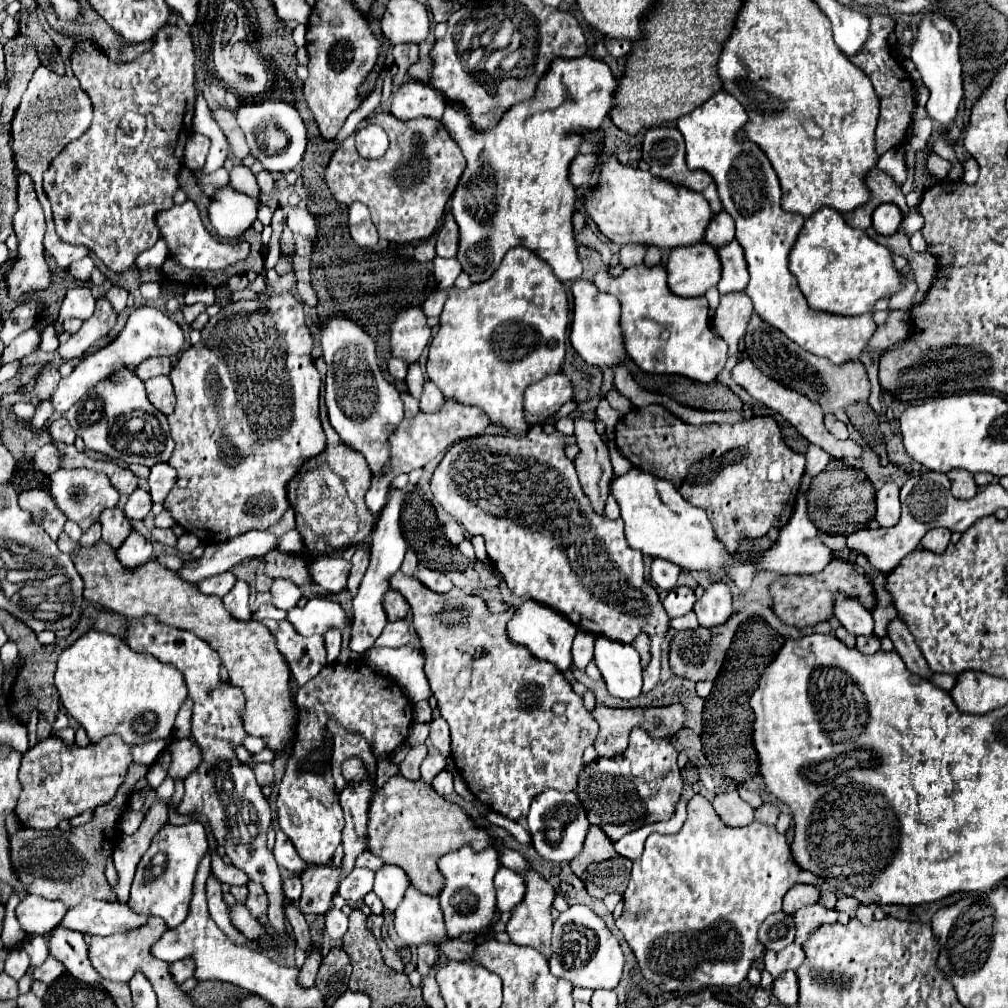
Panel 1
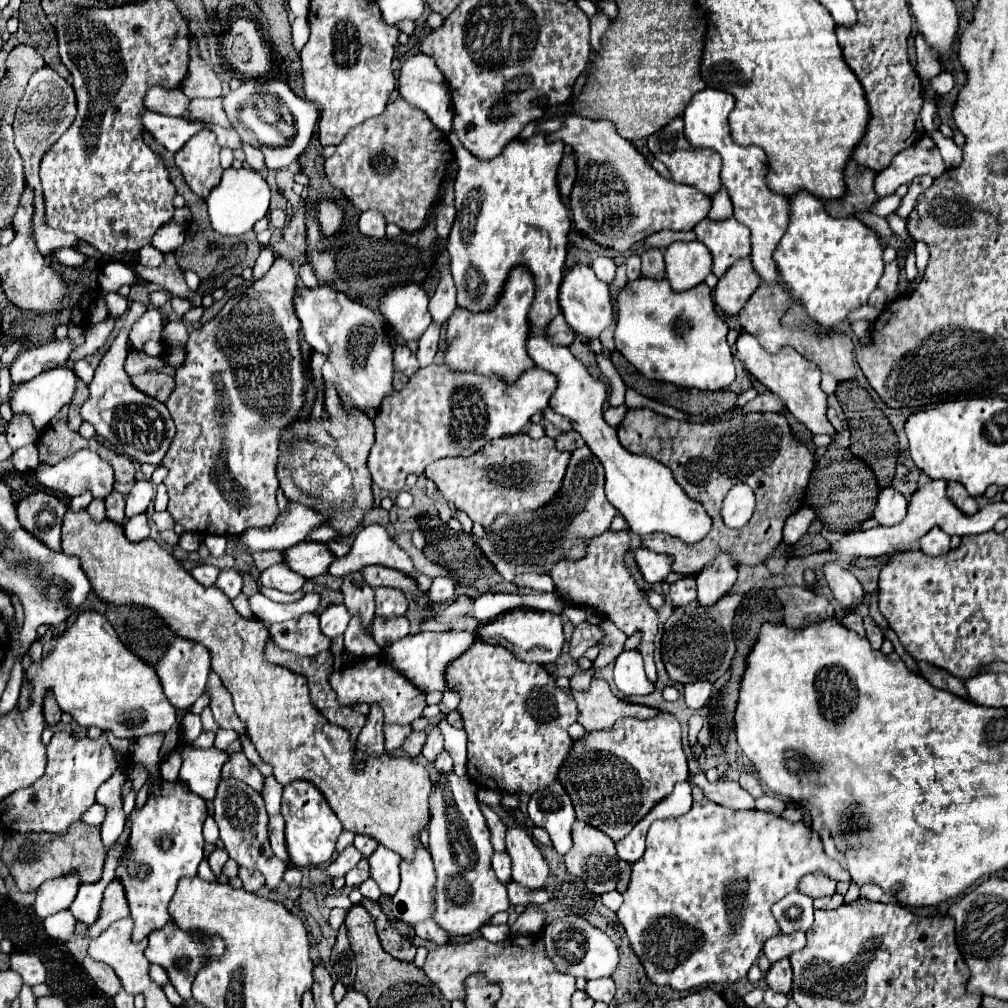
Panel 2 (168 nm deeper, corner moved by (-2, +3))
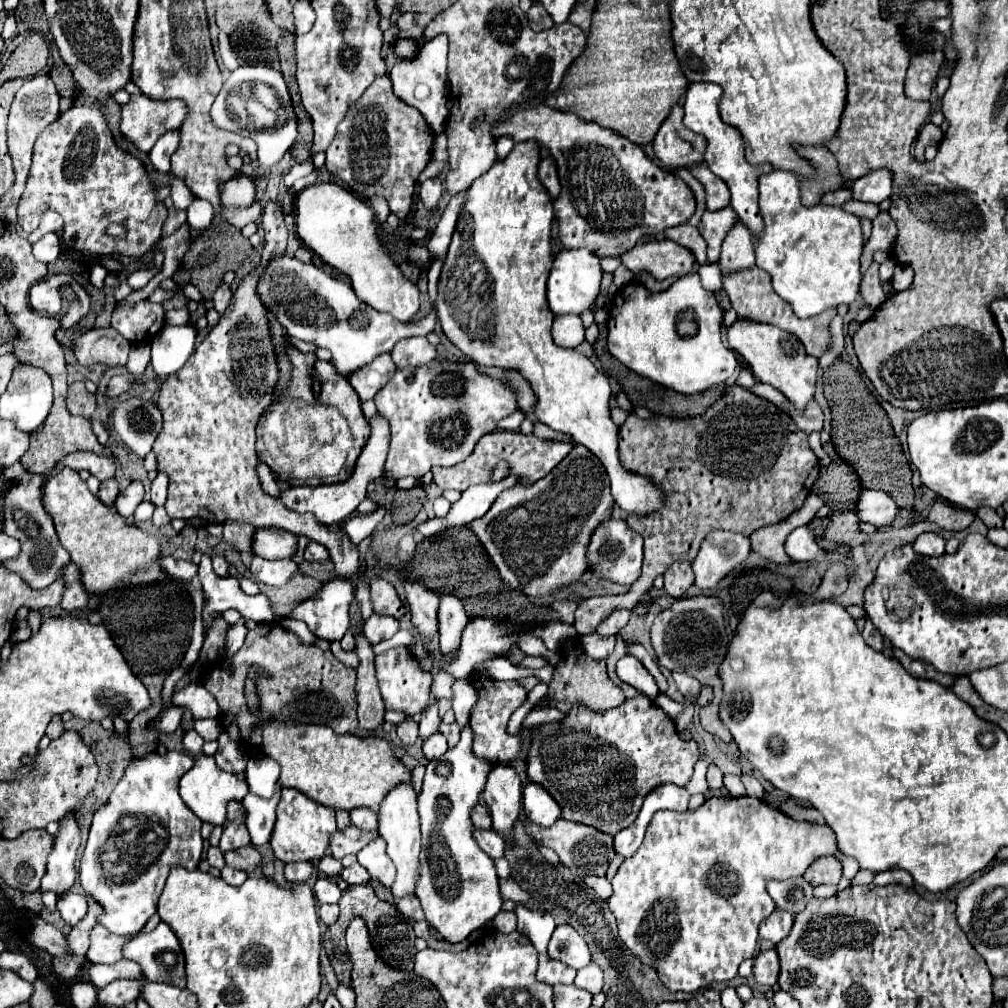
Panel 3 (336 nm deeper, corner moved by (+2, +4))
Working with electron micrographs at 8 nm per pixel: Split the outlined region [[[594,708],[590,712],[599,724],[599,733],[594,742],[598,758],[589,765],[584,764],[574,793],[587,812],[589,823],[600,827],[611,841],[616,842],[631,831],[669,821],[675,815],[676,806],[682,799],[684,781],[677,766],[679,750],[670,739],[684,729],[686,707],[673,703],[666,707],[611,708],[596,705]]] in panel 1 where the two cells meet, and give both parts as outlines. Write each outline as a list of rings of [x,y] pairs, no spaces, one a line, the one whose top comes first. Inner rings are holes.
[[[673,703],[666,707],[611,708],[596,705],[594,708],[590,712],[599,724],[599,733],[594,742],[598,758],[618,759],[623,756],[628,746],[630,733],[636,728],[643,729],[651,738],[671,739],[684,729],[686,720],[686,707],[681,703]]]
[[[636,728],[630,733],[623,756],[618,759],[595,758],[589,765],[584,764],[574,793],[587,812],[589,823],[600,827],[611,841],[619,841],[621,837],[631,831],[639,830],[640,827],[669,821],[671,816],[675,815],[676,806],[682,799],[681,791],[683,791],[684,781],[677,766],[679,750],[670,741],[670,738],[651,738],[646,731]]]

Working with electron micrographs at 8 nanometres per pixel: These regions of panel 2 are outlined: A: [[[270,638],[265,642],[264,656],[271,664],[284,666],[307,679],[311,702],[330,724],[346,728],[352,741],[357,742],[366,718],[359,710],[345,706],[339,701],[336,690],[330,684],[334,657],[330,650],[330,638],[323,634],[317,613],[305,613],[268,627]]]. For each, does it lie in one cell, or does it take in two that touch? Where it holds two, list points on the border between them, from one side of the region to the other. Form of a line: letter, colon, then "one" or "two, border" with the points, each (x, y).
A: two, border (270, 637), (282, 649), (301, 655), (313, 655), (324, 649), (328, 651)

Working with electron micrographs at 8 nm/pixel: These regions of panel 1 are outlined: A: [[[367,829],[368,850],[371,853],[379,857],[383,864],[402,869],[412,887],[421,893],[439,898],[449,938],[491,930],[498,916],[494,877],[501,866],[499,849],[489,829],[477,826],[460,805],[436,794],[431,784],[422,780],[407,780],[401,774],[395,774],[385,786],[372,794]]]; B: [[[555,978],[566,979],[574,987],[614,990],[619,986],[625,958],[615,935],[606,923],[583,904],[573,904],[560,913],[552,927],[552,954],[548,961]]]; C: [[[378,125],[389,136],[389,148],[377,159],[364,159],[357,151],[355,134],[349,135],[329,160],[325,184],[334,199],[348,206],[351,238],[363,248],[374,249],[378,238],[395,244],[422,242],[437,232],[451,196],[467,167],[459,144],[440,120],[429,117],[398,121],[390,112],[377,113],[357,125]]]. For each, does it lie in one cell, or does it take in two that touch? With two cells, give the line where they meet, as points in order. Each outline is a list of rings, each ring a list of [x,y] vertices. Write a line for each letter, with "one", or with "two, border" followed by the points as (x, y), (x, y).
A: two, border (496, 846), (475, 851), (464, 844), (443, 855), (437, 865), (445, 882), (438, 896)
B: one
C: two, border (348, 206), (355, 201), (359, 201), (367, 208), (378, 237)

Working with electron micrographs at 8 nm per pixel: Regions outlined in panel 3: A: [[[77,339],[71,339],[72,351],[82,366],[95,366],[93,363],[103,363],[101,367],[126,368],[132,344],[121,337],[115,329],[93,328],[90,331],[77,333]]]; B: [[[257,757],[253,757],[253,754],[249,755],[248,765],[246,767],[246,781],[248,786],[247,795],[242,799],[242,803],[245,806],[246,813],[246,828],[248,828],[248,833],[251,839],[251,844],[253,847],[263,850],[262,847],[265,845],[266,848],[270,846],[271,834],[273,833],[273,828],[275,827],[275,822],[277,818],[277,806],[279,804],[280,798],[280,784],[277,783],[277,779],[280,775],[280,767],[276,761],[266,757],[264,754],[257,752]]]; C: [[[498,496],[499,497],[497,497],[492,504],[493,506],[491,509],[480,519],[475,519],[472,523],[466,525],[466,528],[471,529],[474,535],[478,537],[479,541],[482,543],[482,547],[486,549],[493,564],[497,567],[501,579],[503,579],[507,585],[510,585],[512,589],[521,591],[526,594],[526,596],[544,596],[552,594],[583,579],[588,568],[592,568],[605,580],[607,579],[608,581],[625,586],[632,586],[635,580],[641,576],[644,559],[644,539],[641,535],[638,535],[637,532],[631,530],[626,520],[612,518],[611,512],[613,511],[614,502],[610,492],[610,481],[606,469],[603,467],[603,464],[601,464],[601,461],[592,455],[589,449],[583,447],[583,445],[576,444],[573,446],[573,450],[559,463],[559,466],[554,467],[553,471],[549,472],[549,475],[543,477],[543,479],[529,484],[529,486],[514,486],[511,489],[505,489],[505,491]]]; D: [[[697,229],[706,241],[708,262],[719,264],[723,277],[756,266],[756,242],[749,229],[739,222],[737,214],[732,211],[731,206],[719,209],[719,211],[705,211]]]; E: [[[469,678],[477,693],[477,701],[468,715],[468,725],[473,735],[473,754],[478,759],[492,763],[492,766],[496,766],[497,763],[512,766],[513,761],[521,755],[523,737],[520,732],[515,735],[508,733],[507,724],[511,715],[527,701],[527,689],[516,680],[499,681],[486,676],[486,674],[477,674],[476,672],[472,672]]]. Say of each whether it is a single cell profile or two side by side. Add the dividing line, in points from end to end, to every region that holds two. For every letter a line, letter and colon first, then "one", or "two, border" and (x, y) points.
A: one
B: two, border (278, 784), (269, 798), (263, 798), (248, 792)
C: two, border (612, 518), (604, 521), (590, 537), (586, 557), (588, 567)
D: two, border (738, 220), (724, 238), (718, 263)
E: one

